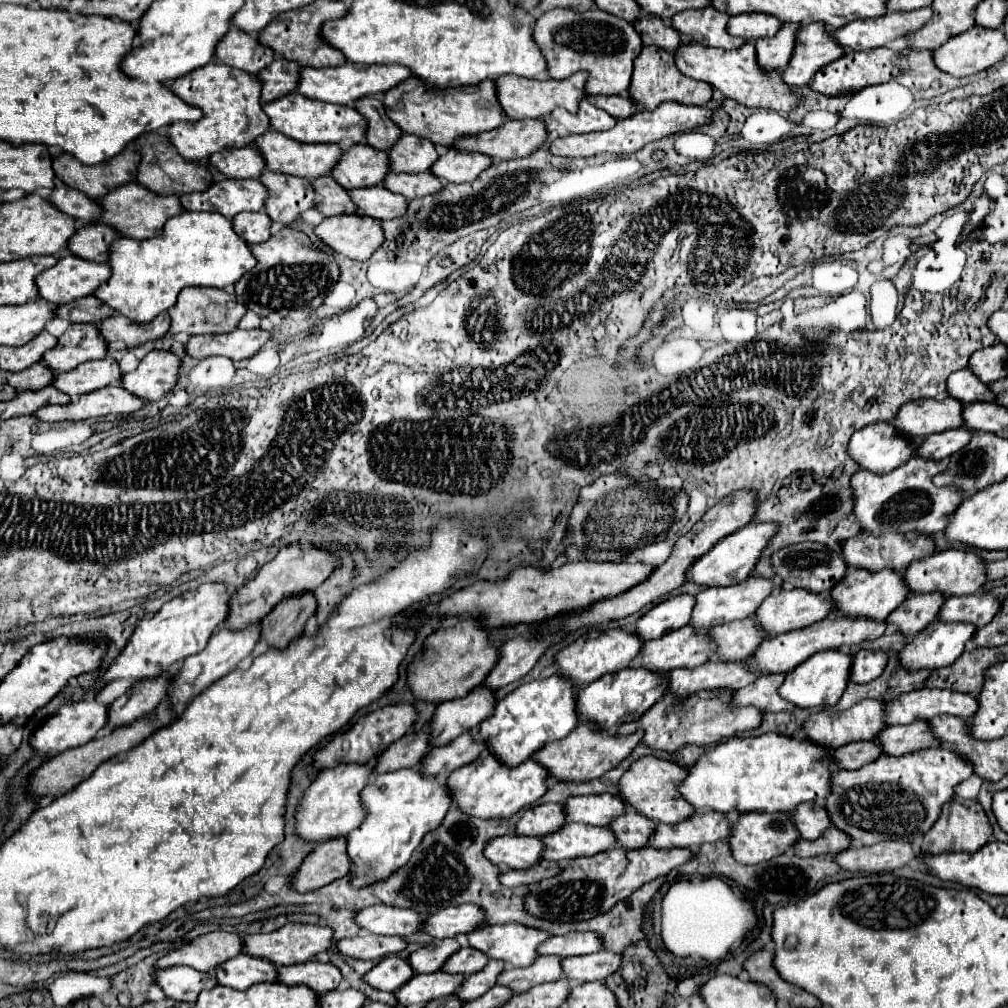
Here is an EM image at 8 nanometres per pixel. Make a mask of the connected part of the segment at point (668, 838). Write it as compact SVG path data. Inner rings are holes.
M695 811L691 817L677 825L655 825L649 845L657 849L697 849L703 843L713 843L729 837L731 823L721 813Z

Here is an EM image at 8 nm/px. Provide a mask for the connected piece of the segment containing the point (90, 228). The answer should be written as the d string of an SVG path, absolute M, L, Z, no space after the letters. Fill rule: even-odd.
M85 225L75 231L75 235L67 241L67 251L75 257L95 263L107 263L107 249L111 241L115 241L119 233L115 233L107 225Z

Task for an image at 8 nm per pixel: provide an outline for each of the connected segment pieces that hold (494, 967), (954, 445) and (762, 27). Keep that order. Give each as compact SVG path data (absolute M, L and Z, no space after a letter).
M489 961L481 971L467 975L463 979L463 985L459 987L459 991L455 993L457 999L461 1001L471 1001L477 999L479 995L487 993L487 989L491 989L499 977L499 973L503 971L503 961Z
M959 427L959 429L929 435L919 445L919 457L941 461L945 457L951 457L959 449L963 449L971 441L971 437L973 437L973 431L967 429L967 427Z
M743 13L729 19L727 33L745 41L757 41L761 37L773 37L779 27L781 25L779 21L775 21L775 17L763 17L761 13Z

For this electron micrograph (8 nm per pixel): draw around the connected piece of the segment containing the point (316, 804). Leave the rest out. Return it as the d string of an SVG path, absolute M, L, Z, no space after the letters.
M337 765L333 769L323 769L317 779L311 783L311 787L305 791L305 797L297 809L297 831L301 839L323 843L327 839L347 835L355 827L359 827L367 815L361 803L361 791L369 783L373 775L371 765Z

